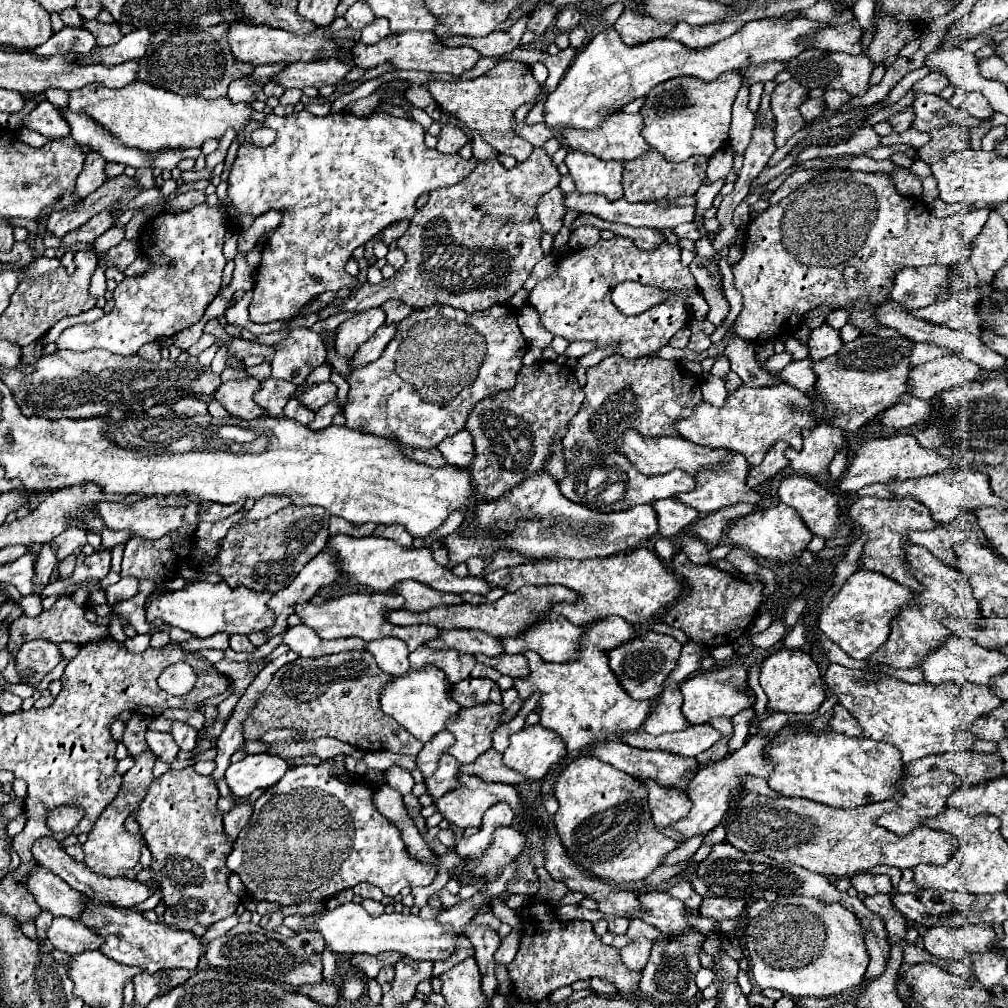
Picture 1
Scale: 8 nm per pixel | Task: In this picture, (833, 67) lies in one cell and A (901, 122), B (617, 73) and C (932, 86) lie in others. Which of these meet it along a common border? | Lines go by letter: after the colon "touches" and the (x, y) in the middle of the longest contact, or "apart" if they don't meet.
A: apart
B: touches (797, 55)
C: apart

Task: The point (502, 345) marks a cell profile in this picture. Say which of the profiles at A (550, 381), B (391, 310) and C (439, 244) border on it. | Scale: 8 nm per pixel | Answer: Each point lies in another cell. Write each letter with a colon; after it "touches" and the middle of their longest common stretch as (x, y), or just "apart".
A: touches (492, 395)
B: touches (406, 316)
C: touches (460, 308)

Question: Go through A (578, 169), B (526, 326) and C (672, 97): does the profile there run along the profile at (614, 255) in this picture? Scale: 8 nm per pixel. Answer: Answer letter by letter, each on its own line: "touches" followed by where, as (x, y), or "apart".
A: apart
B: touches (540, 319)
C: apart

